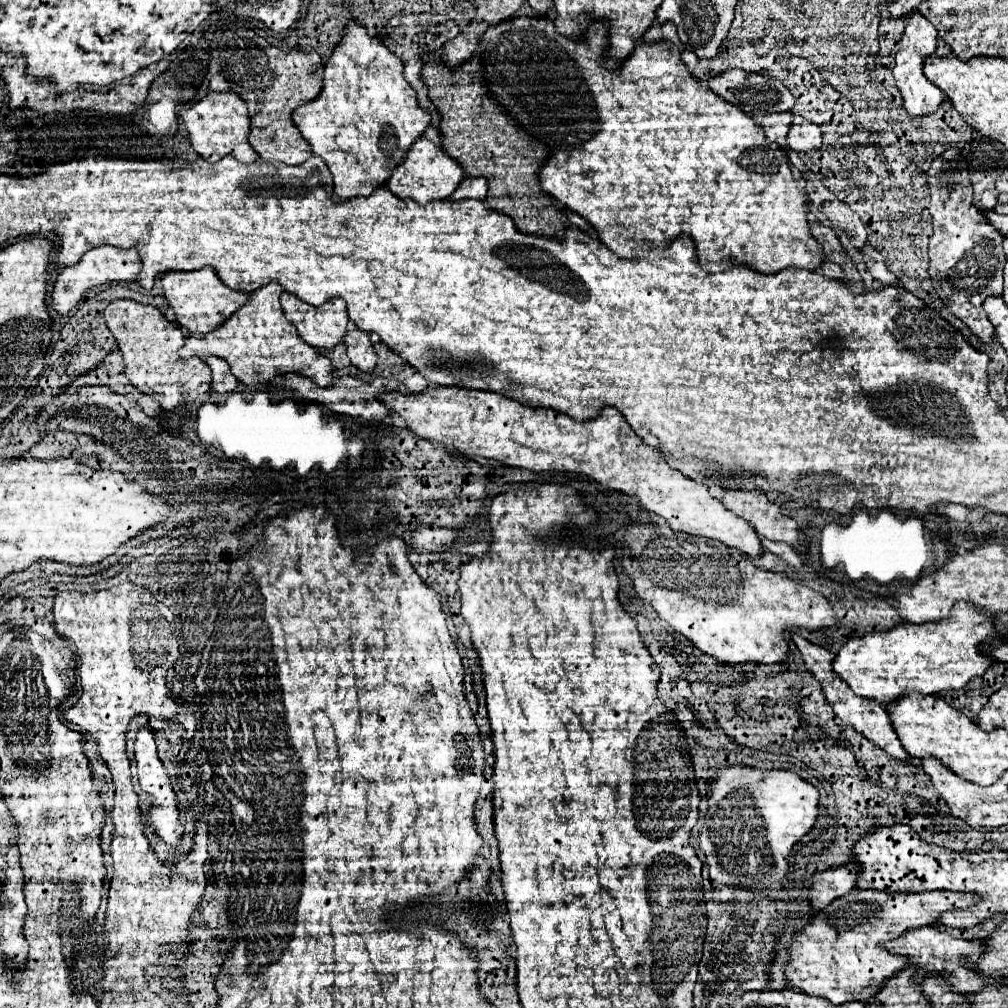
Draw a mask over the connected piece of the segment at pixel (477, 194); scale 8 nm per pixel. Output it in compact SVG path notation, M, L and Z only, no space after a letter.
M465 178L457 190L451 194L451 200L463 200L463 198L477 198L485 200L487 196L487 178Z

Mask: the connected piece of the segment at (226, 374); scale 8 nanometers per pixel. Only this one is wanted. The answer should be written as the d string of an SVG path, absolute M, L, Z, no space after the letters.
M209 356L205 360L211 368L211 388L215 392L233 392L237 390L239 382L237 378L231 374L231 368L227 366L227 362L223 358L217 358L217 356Z

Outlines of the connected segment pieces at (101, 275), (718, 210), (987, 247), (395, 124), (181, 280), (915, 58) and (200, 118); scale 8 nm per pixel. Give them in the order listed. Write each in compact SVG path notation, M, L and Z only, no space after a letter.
M113 246L93 248L93 250L85 252L77 264L65 266L61 270L61 274L57 276L53 294L51 294L51 306L59 314L65 316L77 306L83 290L89 290L89 288L99 286L99 284L111 284L111 282L135 282L141 268L143 268L143 264L141 264L141 258L139 258L135 248L129 248L129 250L121 250L121 248L113 248Z
M519 16L519 18L503 20L495 26L489 26L483 32L483 36L479 38L477 54L483 64L483 78L485 78L485 86L491 94L491 98L519 124L521 130L525 130L531 138L537 138L549 150L549 158L545 160L545 164L539 170L541 190L547 192L549 196L553 196L555 200L559 200L563 206L567 206L575 214L587 218L597 232L603 226L607 226L605 232L599 232L599 238L617 256L623 256L623 252L621 252L623 240L647 240L647 242L651 242L651 246L667 246L679 234L687 232L697 244L697 256L699 256L701 266L707 268L709 272L723 272L733 264L747 264L747 266L755 268L759 272L765 272L765 274L767 272L773 274L773 272L793 268L793 266L815 270L823 262L823 250L819 250L817 240L809 232L807 214L805 214L805 206L803 206L807 202L805 180L799 174L799 170L795 170L789 164L785 150L781 150L779 146L771 144L765 138L765 134L759 128L759 124L755 122L755 118L747 116L737 106L721 100L715 92L707 90L697 78L693 78L689 74L685 62L681 60L679 50L673 42L669 42L669 40L661 40L661 42L639 40L635 44L633 52L629 54L629 58L625 58L625 62L617 70L607 70L603 64L607 48L609 48L609 24L601 22L601 20L591 22L579 40L559 34L553 20L543 18L543 16L533 16L533 18Z
M957 146L939 154L927 170L927 186L931 192L929 212L933 216L933 236L929 242L929 276L943 304L961 318L981 342L991 342L993 324L989 322L983 300L991 294L1003 292L1003 236L985 214L973 206L973 186L969 178L967 160L961 158Z
M355 18L343 28L341 42L333 48L327 58L323 72L323 88L317 98L299 106L293 112L293 122L309 142L311 150L325 160L333 174L335 198L347 200L353 196L369 196L377 186L381 186L391 170L403 160L407 146L423 134L429 126L429 112L421 110L417 104L417 94L403 78L403 62L395 56L377 36L369 36L367 28L361 26Z
M201 268L193 272L177 272L169 270L161 274L161 284L163 284L163 296L167 298L171 310L175 312L175 318L179 326L187 328L189 332L211 332L215 326L219 326L227 316L231 316L243 302L247 302L249 294L247 292L237 292L231 290L221 282L217 272L213 268Z
M919 12L909 14L905 18L905 32L901 36L901 50L897 52L897 58L895 58L893 76L895 76L895 82L897 82L897 88L899 88L901 96L905 100L905 110L911 116L923 116L927 112L933 112L945 100L943 90L939 90L923 74L923 58L931 56L935 52L935 48L937 48L937 30L935 30L935 26L927 18L923 18L923 14L919 14Z
M231 90L209 92L197 104L183 110L181 118L183 118L185 128L189 132L189 140L191 140L193 150L199 156L203 156L207 162L217 162L225 154L233 154L239 162L245 162L245 164L257 160L257 154L247 140L247 136L249 136L247 104L235 92L231 92Z

